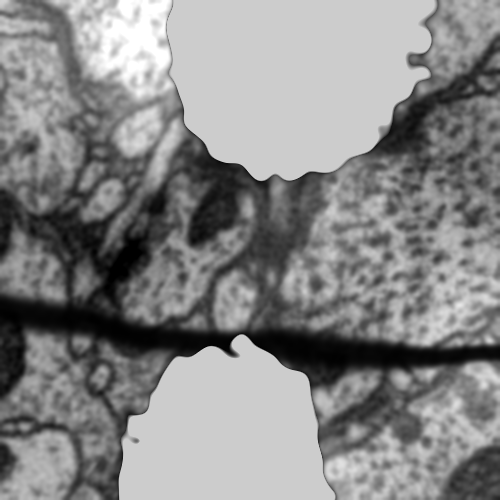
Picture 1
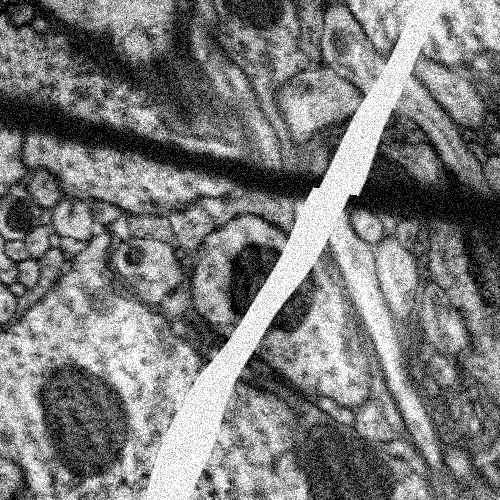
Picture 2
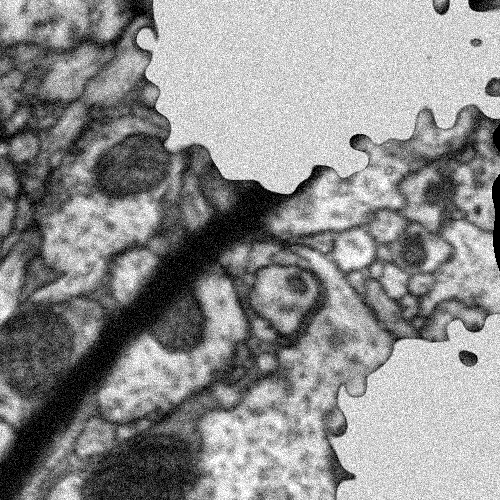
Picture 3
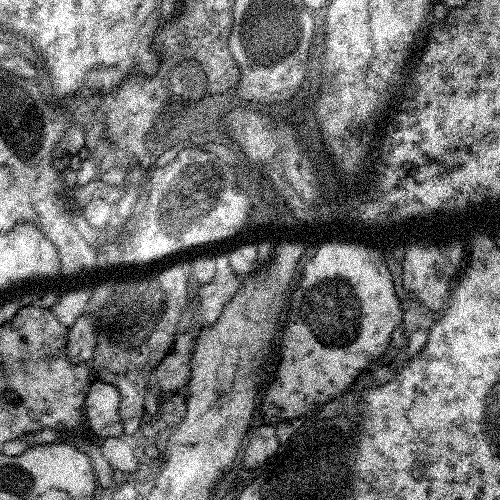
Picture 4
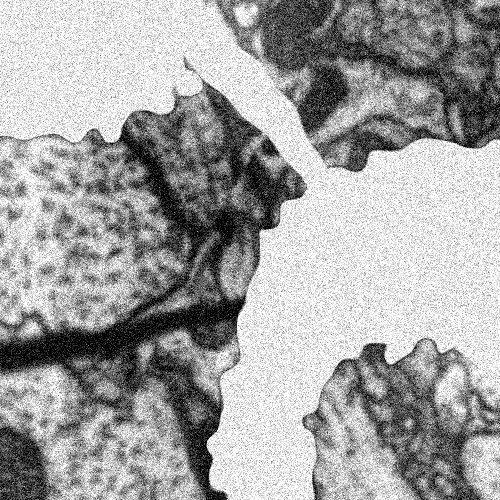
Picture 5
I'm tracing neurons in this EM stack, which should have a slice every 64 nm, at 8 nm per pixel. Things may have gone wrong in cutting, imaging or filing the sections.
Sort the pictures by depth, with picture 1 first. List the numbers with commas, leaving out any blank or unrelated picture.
1, 2, 3, 4, 5

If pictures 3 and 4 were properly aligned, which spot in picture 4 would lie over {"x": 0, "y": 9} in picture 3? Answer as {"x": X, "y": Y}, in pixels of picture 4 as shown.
{"x": 48, "y": 68}

